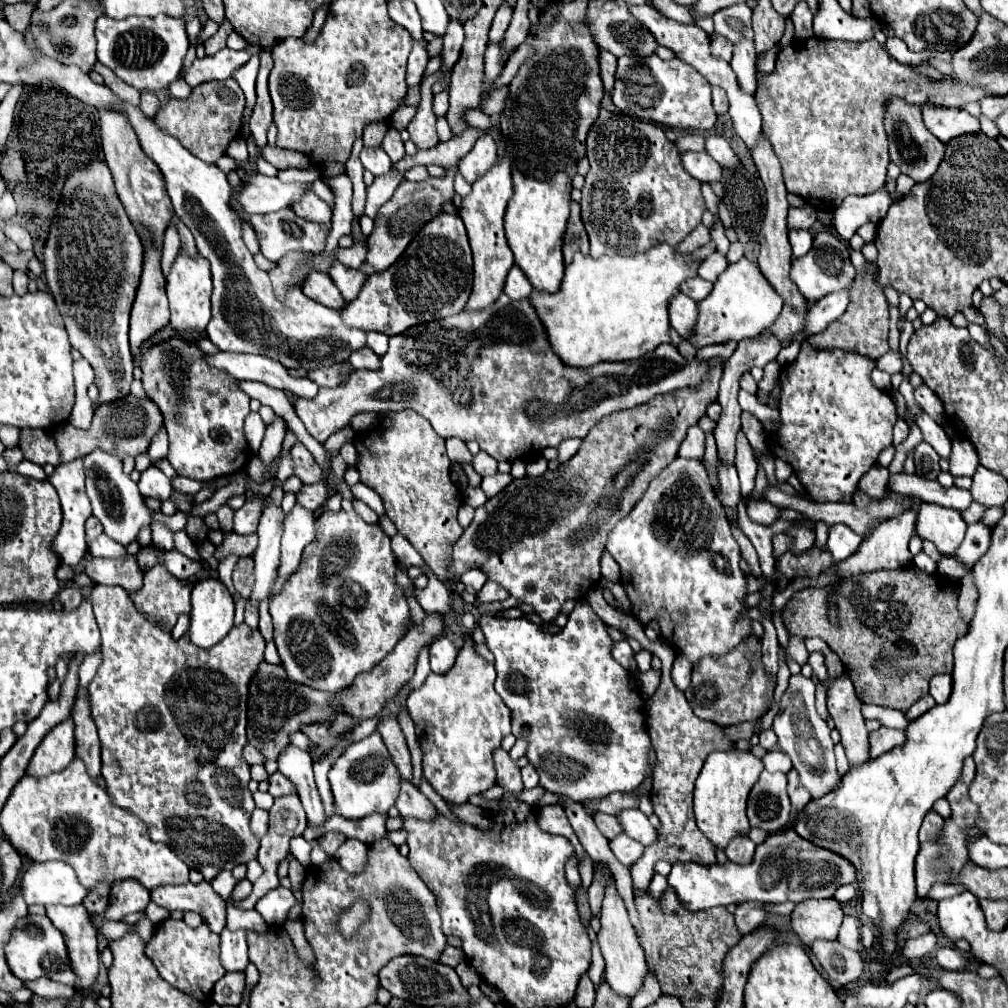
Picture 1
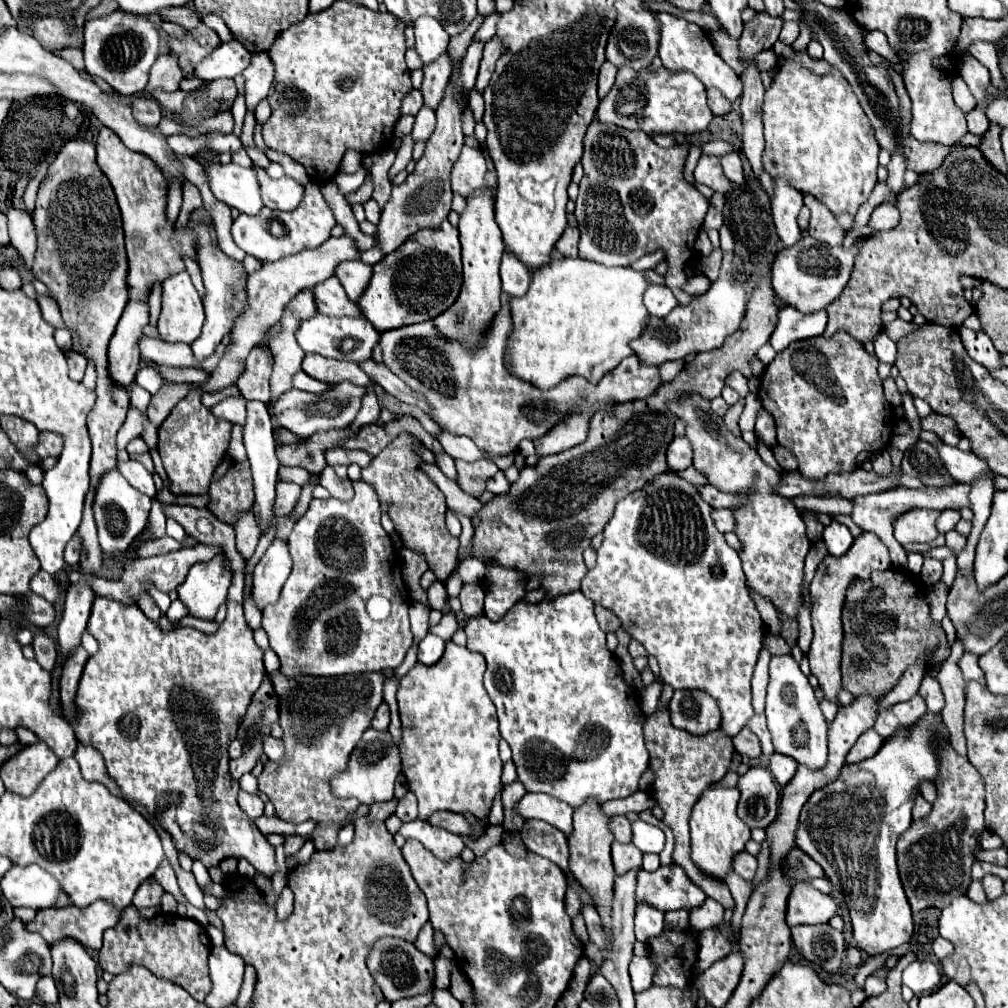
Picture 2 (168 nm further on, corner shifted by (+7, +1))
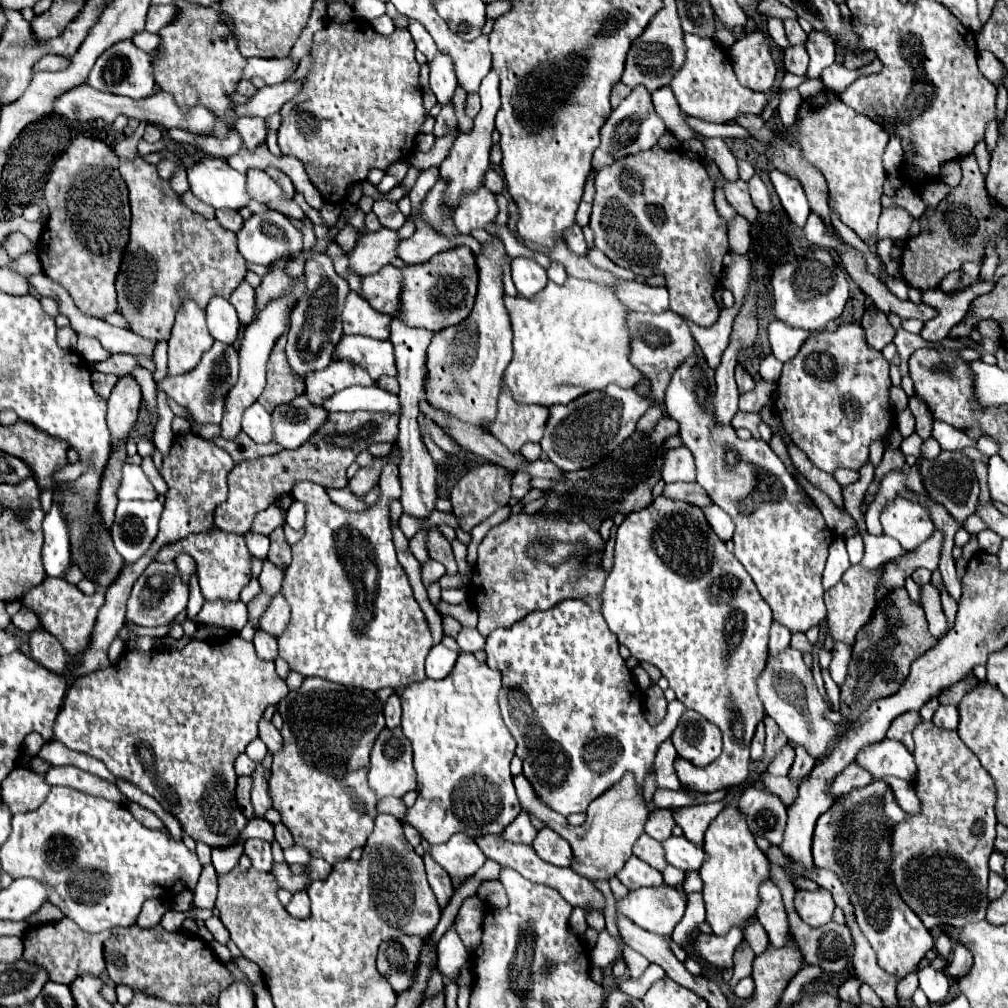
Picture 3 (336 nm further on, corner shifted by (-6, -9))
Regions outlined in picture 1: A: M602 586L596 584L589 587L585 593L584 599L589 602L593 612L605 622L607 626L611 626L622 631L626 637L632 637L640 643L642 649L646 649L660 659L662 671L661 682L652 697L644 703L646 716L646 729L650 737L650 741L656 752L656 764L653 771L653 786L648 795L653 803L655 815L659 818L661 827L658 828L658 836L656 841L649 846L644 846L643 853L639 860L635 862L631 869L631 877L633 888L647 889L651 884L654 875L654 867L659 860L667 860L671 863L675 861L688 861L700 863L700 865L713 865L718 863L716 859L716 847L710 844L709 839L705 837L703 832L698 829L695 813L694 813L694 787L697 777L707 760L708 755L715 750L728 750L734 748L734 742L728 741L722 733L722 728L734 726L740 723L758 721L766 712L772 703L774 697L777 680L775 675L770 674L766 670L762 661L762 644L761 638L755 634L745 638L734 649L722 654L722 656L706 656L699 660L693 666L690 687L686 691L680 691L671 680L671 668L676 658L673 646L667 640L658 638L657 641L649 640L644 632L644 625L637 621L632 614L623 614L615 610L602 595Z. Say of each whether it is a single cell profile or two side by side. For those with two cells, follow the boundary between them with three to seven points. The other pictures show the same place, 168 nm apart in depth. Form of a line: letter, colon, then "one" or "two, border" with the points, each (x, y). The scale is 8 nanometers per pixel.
A: two, border (684, 691), (684, 696), (692, 712), (697, 717), (712, 721), (721, 728)

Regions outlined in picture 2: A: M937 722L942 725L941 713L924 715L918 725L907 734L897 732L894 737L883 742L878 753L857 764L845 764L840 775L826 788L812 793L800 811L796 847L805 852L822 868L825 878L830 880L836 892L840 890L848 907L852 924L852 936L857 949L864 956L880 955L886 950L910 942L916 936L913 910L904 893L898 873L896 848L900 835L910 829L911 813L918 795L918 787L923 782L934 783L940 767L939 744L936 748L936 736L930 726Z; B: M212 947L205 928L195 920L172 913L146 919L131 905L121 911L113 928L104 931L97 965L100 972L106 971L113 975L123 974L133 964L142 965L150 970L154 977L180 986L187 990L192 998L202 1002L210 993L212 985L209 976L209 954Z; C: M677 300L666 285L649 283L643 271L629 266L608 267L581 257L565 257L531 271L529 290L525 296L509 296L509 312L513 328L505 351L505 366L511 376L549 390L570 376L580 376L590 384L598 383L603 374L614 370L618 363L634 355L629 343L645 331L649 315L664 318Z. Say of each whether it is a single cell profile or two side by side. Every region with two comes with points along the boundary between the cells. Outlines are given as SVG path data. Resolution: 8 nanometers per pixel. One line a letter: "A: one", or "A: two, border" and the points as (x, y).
A: one
B: one
C: two, border (649, 283), (641, 295), (645, 310), (649, 314)

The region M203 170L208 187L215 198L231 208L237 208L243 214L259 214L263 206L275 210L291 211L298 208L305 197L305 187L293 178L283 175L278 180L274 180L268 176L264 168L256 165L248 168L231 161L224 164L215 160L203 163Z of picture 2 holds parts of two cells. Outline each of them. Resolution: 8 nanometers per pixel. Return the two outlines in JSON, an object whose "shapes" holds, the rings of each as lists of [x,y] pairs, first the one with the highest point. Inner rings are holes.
{"shapes":[[[[215,160],[203,163],[203,170],[208,187],[216,199],[221,200],[222,203],[231,206],[231,208],[237,208],[243,214],[259,214],[263,203],[257,173],[254,173],[252,168],[243,167],[231,161],[224,164]]],[[[251,165],[257,173],[263,206],[270,209],[291,211],[298,208],[305,197],[305,187],[298,184],[293,178],[283,175],[278,180],[268,176],[264,168]]]]}

